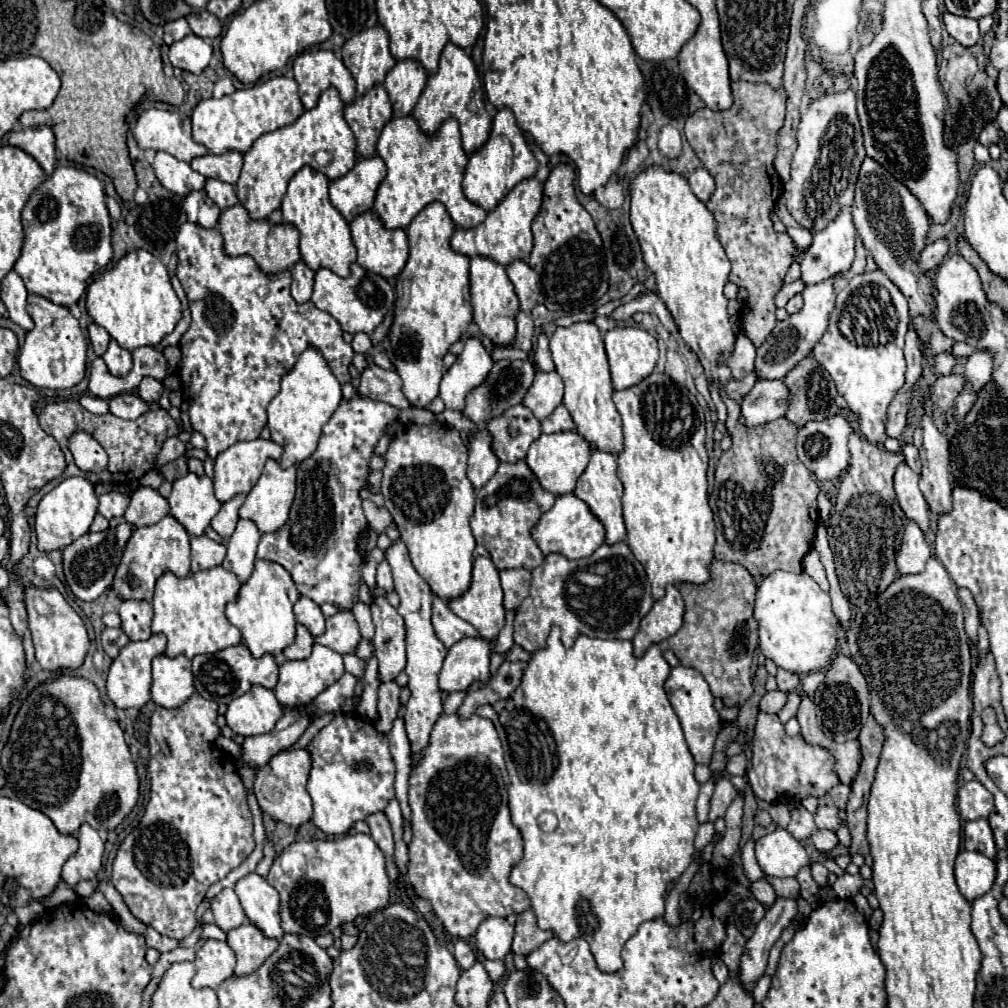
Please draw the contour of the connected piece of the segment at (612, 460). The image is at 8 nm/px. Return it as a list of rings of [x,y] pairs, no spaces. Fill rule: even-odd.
[[[592,449],[590,463],[584,469],[584,473],[580,475],[574,495],[580,497],[584,503],[588,503],[592,513],[604,523],[606,543],[616,543],[620,539],[626,539],[626,527],[624,527],[624,519],[622,519],[622,483],[616,475],[616,455]]]

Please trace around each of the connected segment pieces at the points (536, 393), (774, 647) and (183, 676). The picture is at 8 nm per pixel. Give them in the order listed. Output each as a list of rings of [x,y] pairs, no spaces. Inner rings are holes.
[[[538,371],[532,387],[524,397],[524,405],[532,409],[532,413],[542,421],[562,403],[562,395],[564,395],[564,385],[560,375],[556,371],[550,373]]]
[[[774,571],[756,591],[754,619],[760,625],[760,651],[778,667],[796,675],[826,669],[838,645],[838,621],[830,607],[830,595],[806,573]]]
[[[158,655],[152,659],[152,701],[160,707],[180,707],[194,693],[190,659]]]

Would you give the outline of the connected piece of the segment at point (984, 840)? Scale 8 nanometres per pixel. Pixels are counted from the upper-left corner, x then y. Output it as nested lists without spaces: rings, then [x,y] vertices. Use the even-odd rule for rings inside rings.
[[[986,819],[968,821],[964,825],[964,847],[968,851],[980,851],[982,855],[994,859],[996,857],[996,843],[992,829]]]

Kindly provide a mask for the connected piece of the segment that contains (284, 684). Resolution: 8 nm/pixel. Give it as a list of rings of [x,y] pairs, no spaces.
[[[314,643],[312,655],[308,659],[302,661],[284,661],[280,665],[280,675],[278,675],[278,683],[274,687],[276,699],[282,705],[288,707],[296,707],[296,705],[306,705],[310,703],[314,697],[318,697],[328,685],[332,685],[336,679],[340,679],[340,675],[344,673],[344,663],[342,663],[342,655],[336,653],[330,647],[318,645]]]

